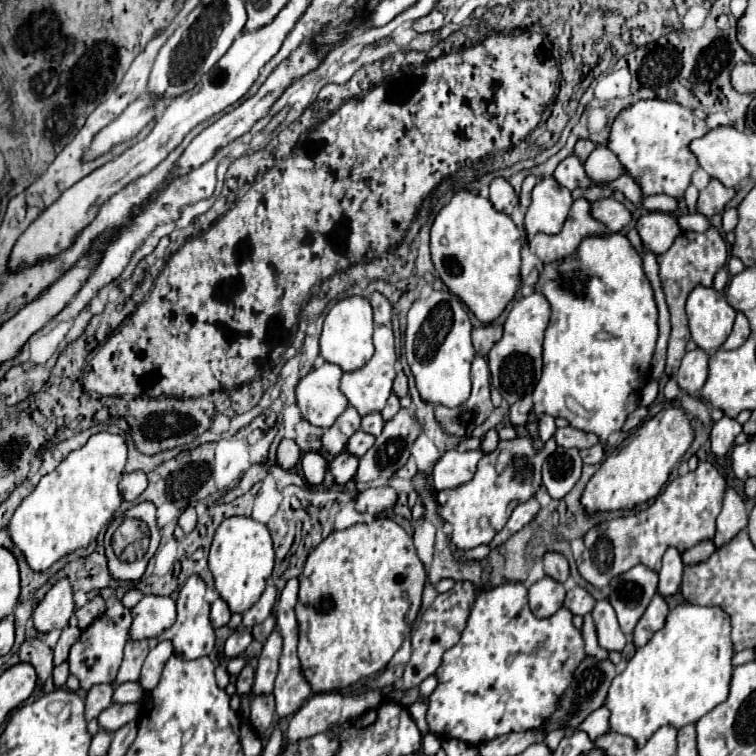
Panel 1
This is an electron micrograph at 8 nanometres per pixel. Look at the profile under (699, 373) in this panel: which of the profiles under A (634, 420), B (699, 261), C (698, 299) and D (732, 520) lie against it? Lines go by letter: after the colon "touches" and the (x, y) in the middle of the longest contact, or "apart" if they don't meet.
A: apart
B: touches (680, 364)
C: touches (703, 349)
D: apart

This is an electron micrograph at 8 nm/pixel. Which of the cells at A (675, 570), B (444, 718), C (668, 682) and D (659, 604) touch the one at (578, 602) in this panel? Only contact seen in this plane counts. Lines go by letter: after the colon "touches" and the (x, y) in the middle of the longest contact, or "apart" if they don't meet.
A: apart
B: touches (569, 610)
C: apart
D: apart

